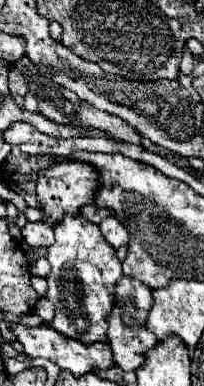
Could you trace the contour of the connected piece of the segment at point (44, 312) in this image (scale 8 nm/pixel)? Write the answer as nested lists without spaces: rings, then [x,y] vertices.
[[[44,297],[36,305],[36,313],[42,317],[42,321],[52,321],[54,319],[54,305]]]

